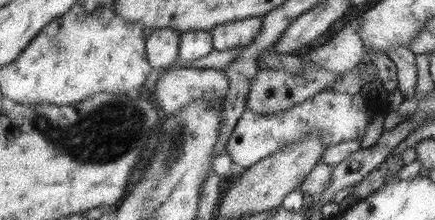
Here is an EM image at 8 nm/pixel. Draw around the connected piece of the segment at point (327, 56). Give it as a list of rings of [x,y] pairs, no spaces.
[[[359,19],[345,25],[326,44],[311,50],[307,55],[309,63],[341,76],[357,68],[367,59],[363,41],[358,36]]]

